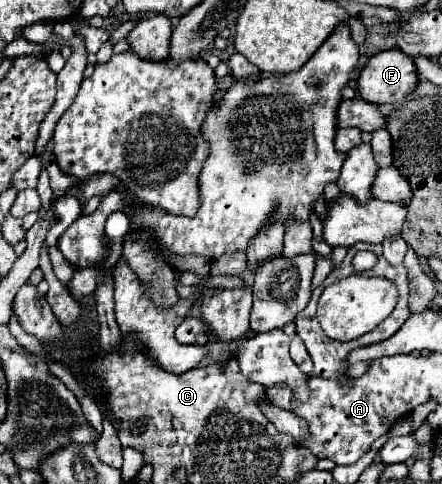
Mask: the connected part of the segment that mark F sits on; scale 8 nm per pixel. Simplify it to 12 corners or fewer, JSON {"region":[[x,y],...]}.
{"region":[[400,49],[376,53],[358,77],[368,103],[402,103],[420,79]]}

